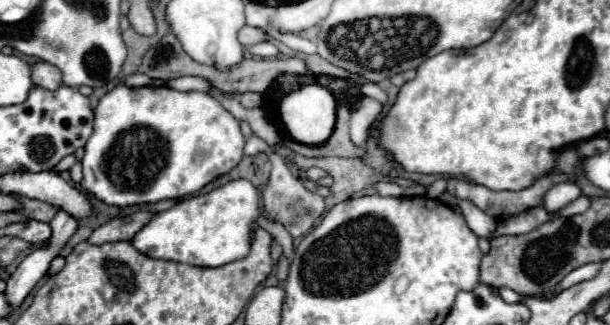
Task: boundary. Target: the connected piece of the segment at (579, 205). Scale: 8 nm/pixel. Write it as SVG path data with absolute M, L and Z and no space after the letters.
M580 195L576 201L572 201L570 205L566 205L564 209L562 209L562 213L558 213L558 215L554 215L554 217L570 217L570 215L578 215L578 213L584 213L588 207L590 207L590 197L586 197L586 195Z

